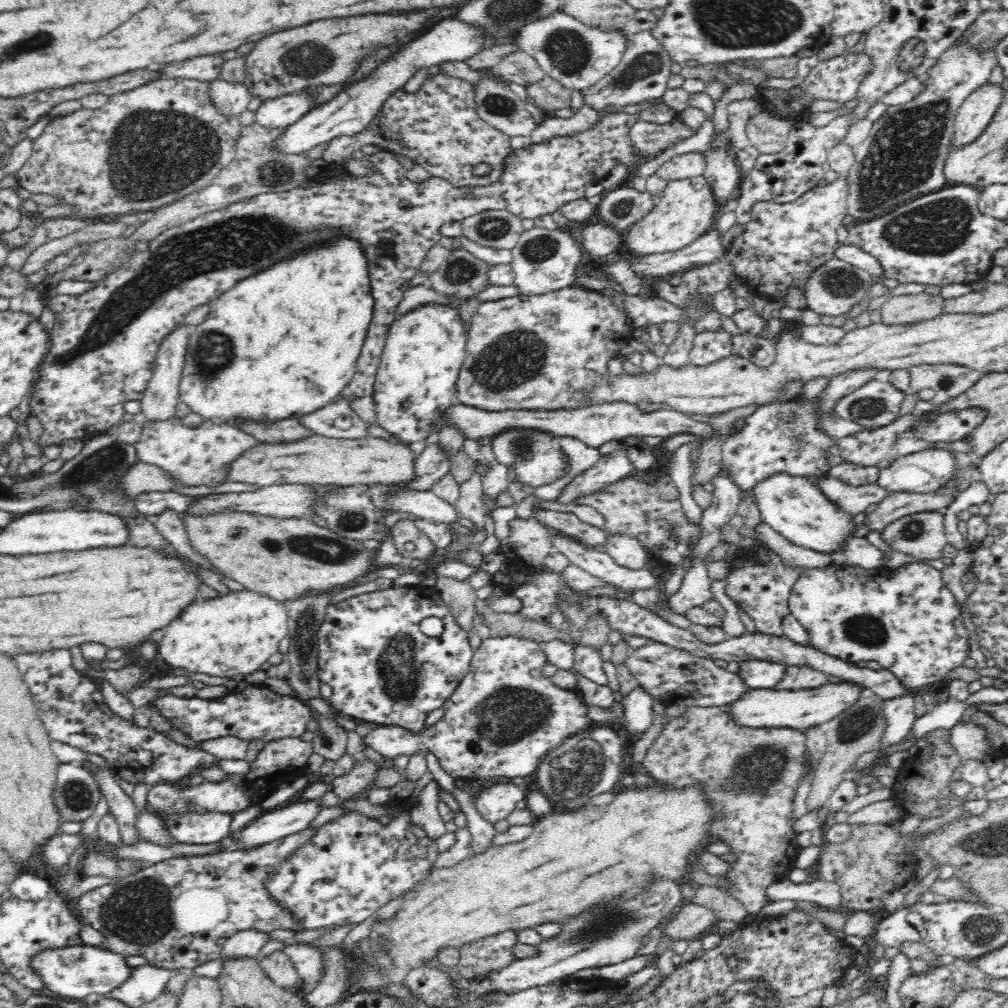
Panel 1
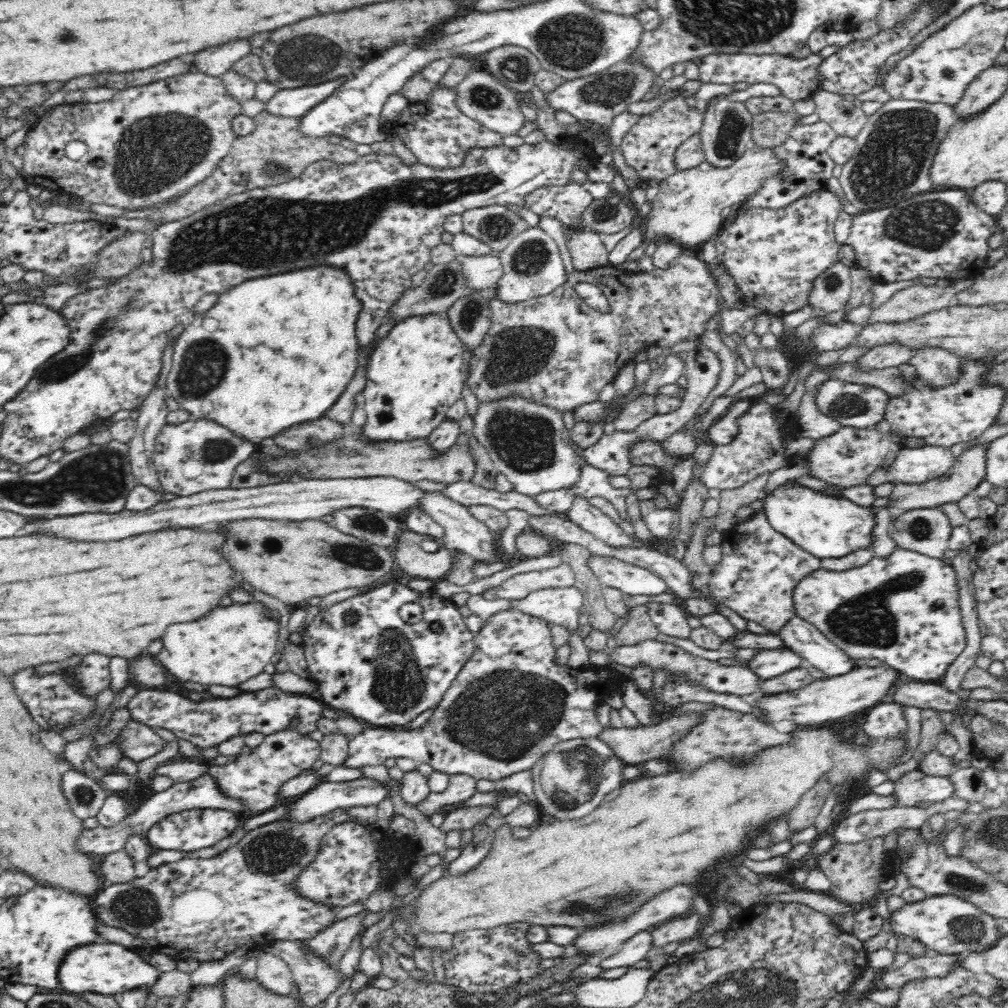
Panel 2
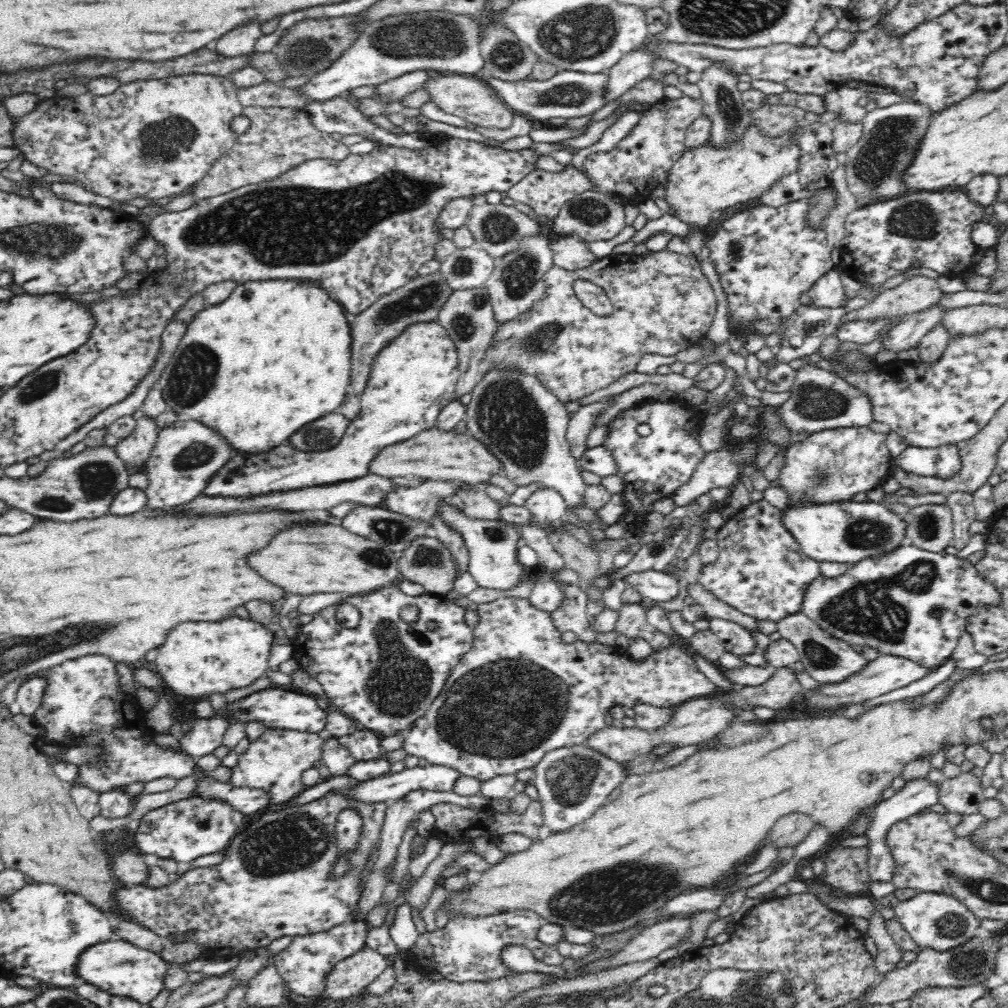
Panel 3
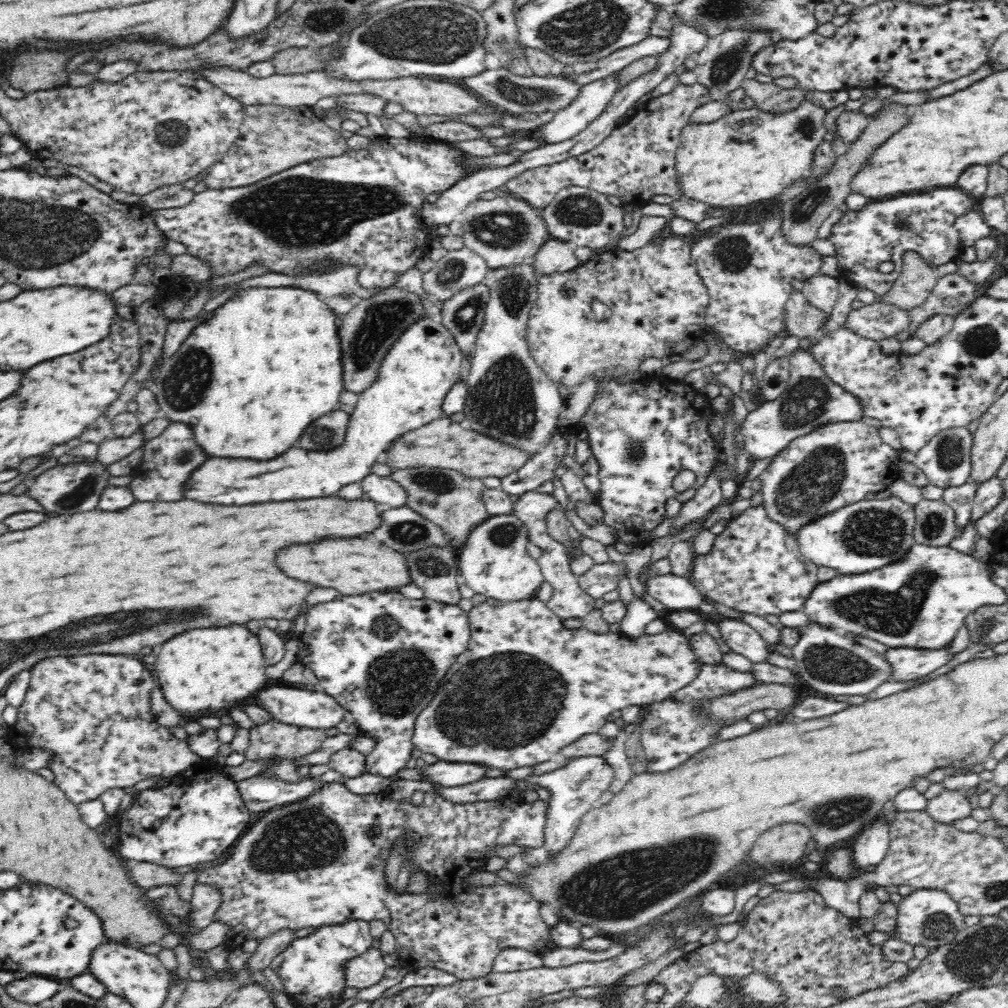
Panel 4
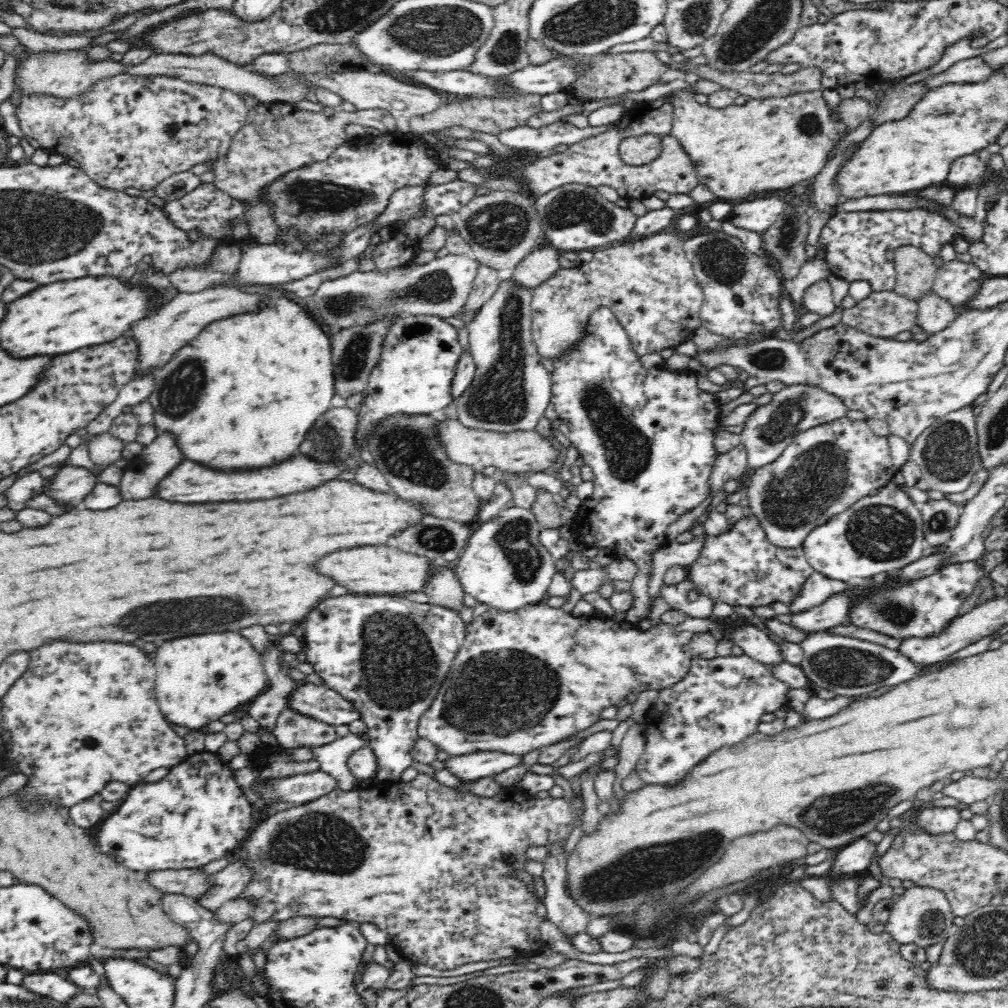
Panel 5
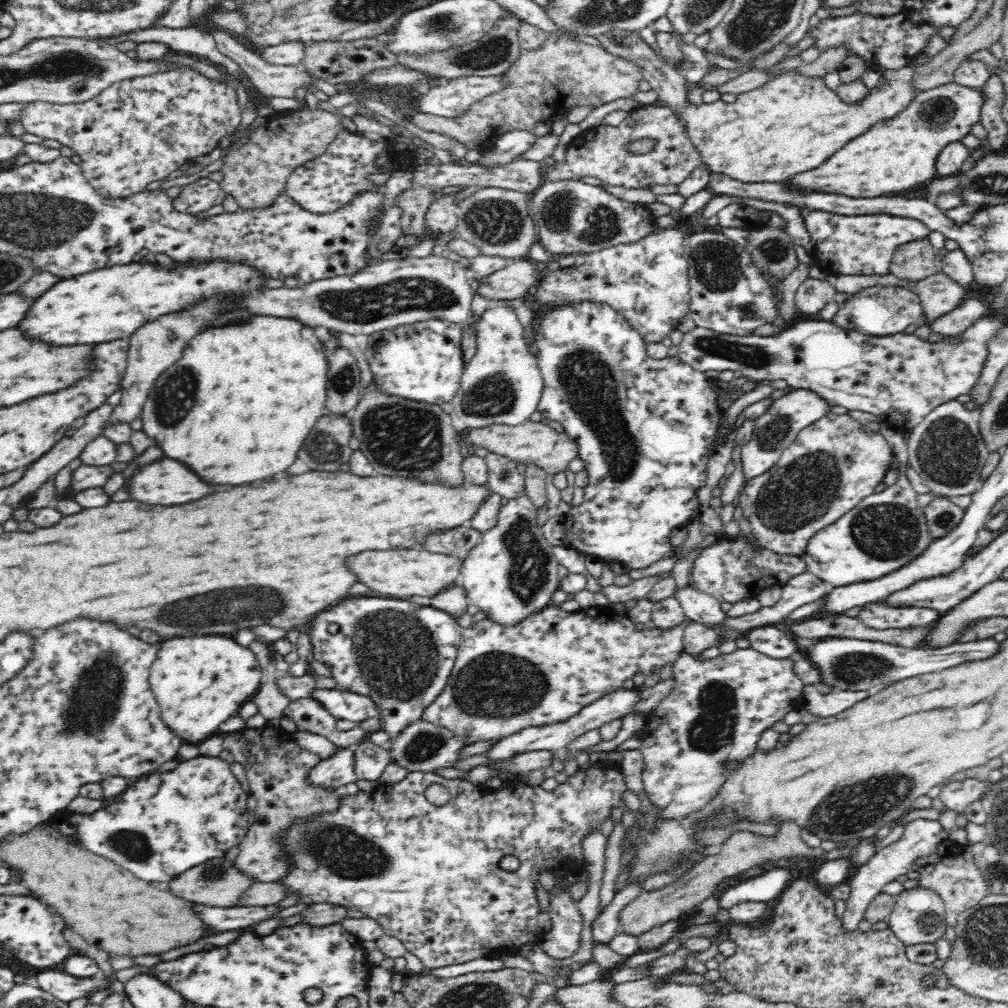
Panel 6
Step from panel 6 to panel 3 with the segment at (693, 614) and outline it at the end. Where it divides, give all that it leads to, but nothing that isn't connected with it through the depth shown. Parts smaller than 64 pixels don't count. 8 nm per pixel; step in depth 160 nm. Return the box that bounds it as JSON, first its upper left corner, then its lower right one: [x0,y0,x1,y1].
[620,570,680,602]

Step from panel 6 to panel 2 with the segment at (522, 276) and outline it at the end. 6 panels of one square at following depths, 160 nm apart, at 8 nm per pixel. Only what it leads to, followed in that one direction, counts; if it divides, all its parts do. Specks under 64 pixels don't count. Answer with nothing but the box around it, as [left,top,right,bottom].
[566,228,609,271]

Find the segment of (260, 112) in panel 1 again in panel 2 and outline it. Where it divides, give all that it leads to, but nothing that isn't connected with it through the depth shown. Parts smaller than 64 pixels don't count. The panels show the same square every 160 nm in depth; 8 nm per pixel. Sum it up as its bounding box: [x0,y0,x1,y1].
[264,78,346,119]

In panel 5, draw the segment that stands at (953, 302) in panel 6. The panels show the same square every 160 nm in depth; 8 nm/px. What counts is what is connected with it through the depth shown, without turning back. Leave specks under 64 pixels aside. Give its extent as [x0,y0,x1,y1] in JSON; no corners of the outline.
[917,292,957,336]

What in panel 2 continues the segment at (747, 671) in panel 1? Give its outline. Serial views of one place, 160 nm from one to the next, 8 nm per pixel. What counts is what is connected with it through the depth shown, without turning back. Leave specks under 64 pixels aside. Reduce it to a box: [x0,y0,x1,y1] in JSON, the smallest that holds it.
[747,649,802,681]

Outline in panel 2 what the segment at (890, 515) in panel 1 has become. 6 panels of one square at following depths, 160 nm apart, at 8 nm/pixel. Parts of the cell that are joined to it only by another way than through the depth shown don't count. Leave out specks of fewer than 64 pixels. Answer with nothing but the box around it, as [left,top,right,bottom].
[886,445,988,514]

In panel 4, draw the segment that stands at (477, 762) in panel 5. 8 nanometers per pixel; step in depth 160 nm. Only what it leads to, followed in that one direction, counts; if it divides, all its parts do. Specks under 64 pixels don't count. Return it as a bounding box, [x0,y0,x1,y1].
[418,761,486,787]

